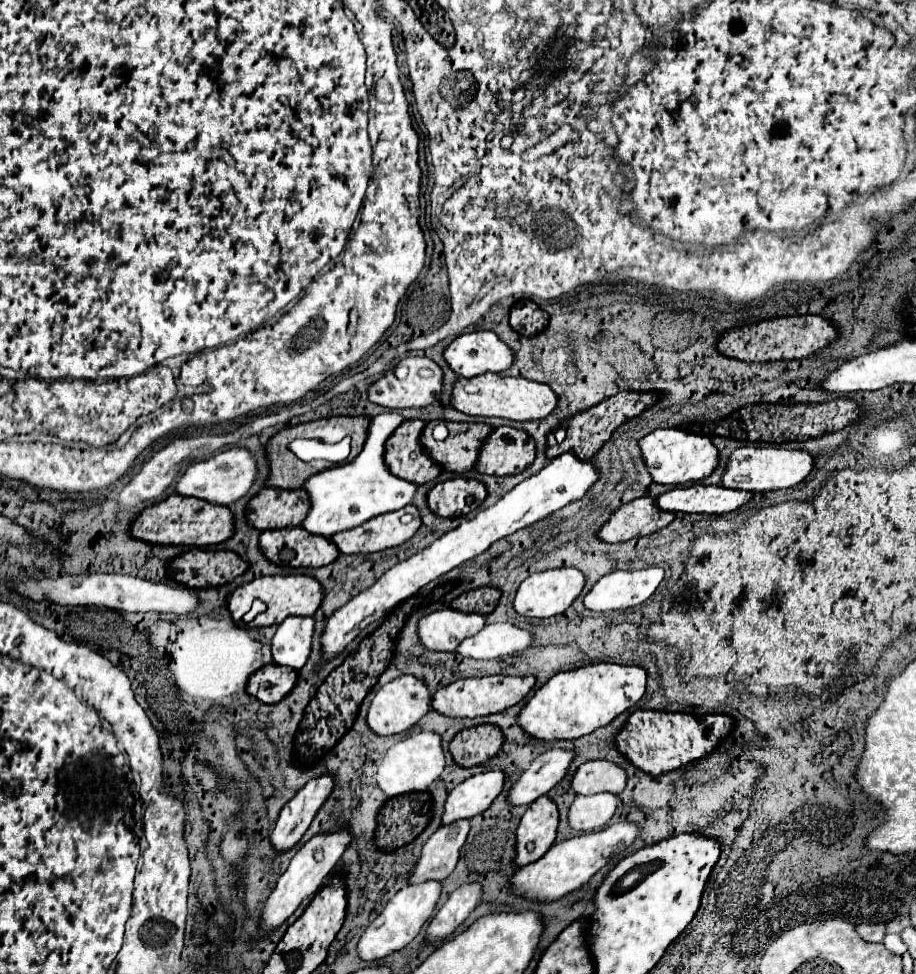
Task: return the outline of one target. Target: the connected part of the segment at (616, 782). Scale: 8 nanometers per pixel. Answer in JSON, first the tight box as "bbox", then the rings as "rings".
{"bbox":[573,761,627,795],"rings":[[[589,761],[579,767],[573,777],[573,789],[581,795],[595,793],[615,793],[619,795],[625,789],[627,773],[613,761]]]}

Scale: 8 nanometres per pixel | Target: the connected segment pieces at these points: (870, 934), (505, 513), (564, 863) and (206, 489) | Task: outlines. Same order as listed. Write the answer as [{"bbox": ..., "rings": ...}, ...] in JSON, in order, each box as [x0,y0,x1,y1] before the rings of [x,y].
[{"bbox":[857,923,885,943],"rings":[[[861,923],[857,925],[857,933],[871,943],[881,943],[885,937],[885,925],[883,923]]]},{"bbox":[323,453,599,659],"rings":[[[561,453],[561,457],[555,457],[553,461],[549,461],[537,475],[533,475],[533,477],[521,481],[517,487],[513,487],[493,507],[477,513],[471,521],[465,521],[457,529],[445,533],[443,537],[439,537],[433,545],[429,545],[421,553],[401,561],[401,565],[391,567],[383,577],[379,577],[375,581],[373,587],[369,587],[367,591],[359,593],[349,603],[339,607],[327,619],[327,627],[323,633],[325,659],[333,659],[335,655],[339,655],[369,623],[383,619],[391,609],[395,609],[395,605],[417,595],[419,589],[423,585],[427,585],[429,581],[441,577],[443,573],[451,571],[453,567],[477,557],[491,543],[495,543],[495,541],[499,541],[523,527],[529,527],[529,525],[549,517],[551,513],[563,509],[565,505],[581,499],[597,483],[597,479],[599,479],[599,469],[595,467],[595,463],[591,459],[581,461],[573,453]]]},{"bbox":[513,821,641,901],"rings":[[[621,821],[615,825],[605,827],[603,831],[579,835],[573,839],[567,839],[563,843],[553,845],[541,859],[535,863],[529,863],[513,875],[513,891],[519,895],[525,895],[529,899],[541,899],[541,901],[553,901],[559,899],[583,885],[589,883],[589,879],[601,871],[615,855],[625,851],[635,843],[635,839],[641,835],[641,827],[637,823]]]},{"bbox":[177,447,259,505],"rings":[[[231,447],[205,461],[197,461],[197,463],[189,465],[185,475],[177,483],[177,493],[185,495],[185,497],[205,499],[205,501],[211,501],[217,505],[231,505],[237,499],[241,499],[243,495],[247,495],[247,491],[253,487],[253,483],[257,479],[257,473],[259,473],[259,469],[257,469],[255,455],[245,447]]]}]

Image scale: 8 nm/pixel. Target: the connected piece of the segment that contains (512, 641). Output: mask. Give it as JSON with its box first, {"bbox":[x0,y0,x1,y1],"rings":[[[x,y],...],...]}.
{"bbox":[457,623,535,659],"rings":[[[493,623],[485,625],[477,635],[465,639],[457,653],[473,659],[497,659],[507,657],[517,651],[525,651],[533,645],[535,635],[515,627],[513,623]]]}

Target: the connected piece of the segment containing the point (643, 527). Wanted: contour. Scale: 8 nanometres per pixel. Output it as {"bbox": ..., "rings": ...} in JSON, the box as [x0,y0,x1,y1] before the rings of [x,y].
{"bbox":[599,497,675,543],"rings":[[[641,497],[619,507],[601,527],[599,537],[607,543],[645,537],[667,527],[675,517],[675,513],[661,513],[661,509],[653,505],[653,497]]]}

